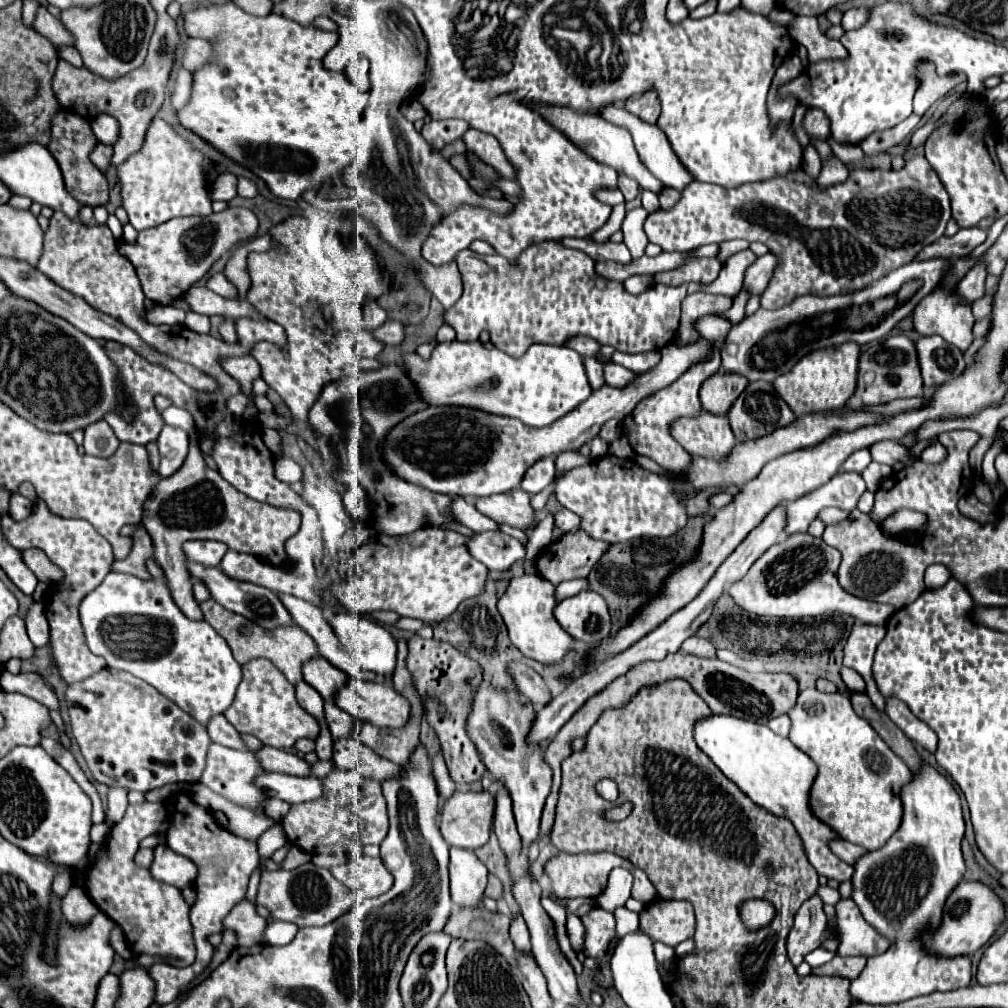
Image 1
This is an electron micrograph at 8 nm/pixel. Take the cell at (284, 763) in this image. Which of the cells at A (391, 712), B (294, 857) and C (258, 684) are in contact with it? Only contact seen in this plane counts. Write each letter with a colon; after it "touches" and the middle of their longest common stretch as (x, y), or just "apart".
A: apart
B: apart
C: touches (275, 747)

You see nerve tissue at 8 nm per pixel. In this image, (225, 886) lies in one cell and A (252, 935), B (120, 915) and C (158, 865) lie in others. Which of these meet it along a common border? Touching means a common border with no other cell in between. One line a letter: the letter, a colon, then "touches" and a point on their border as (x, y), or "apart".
A: touches (230, 911)
B: touches (193, 943)
C: touches (187, 857)

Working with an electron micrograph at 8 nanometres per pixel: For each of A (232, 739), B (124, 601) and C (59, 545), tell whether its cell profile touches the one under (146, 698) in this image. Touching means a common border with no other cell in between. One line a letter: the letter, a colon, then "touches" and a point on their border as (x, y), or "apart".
A: touches (208, 734)
B: touches (158, 692)
C: touches (88, 677)

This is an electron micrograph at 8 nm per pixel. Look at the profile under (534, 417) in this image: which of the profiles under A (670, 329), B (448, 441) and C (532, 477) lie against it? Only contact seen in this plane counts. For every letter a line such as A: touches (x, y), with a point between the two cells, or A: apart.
A: touches (544, 342)
B: touches (511, 416)
C: apart

